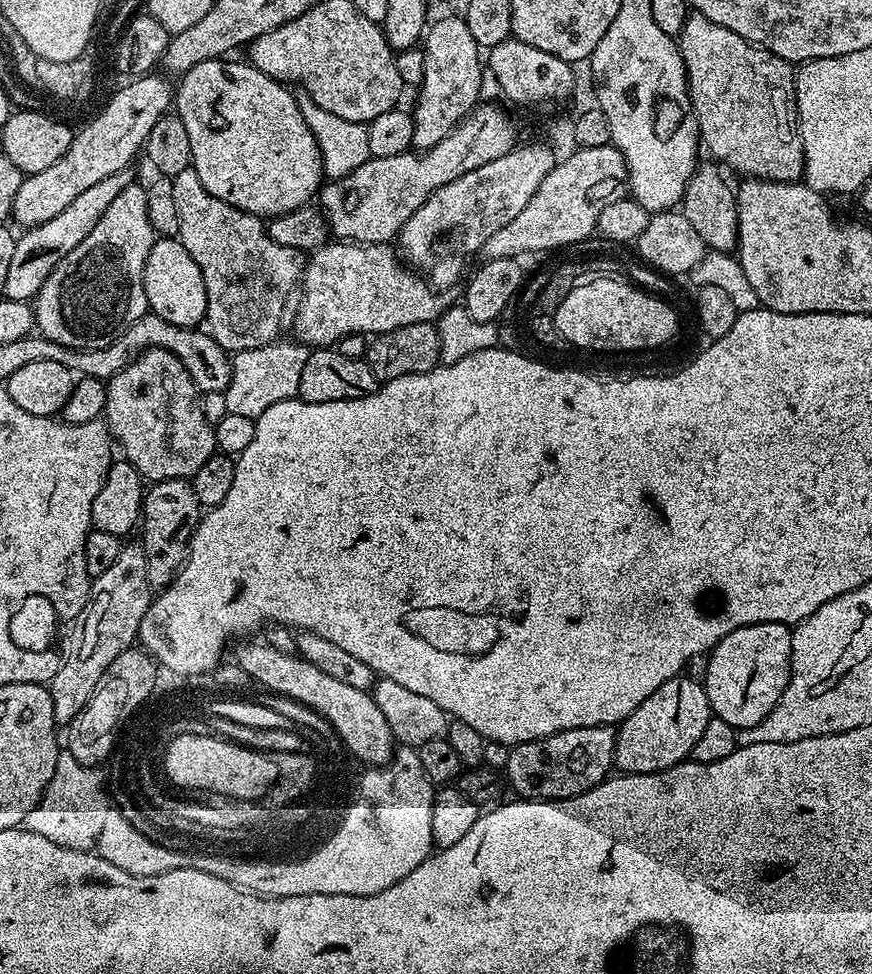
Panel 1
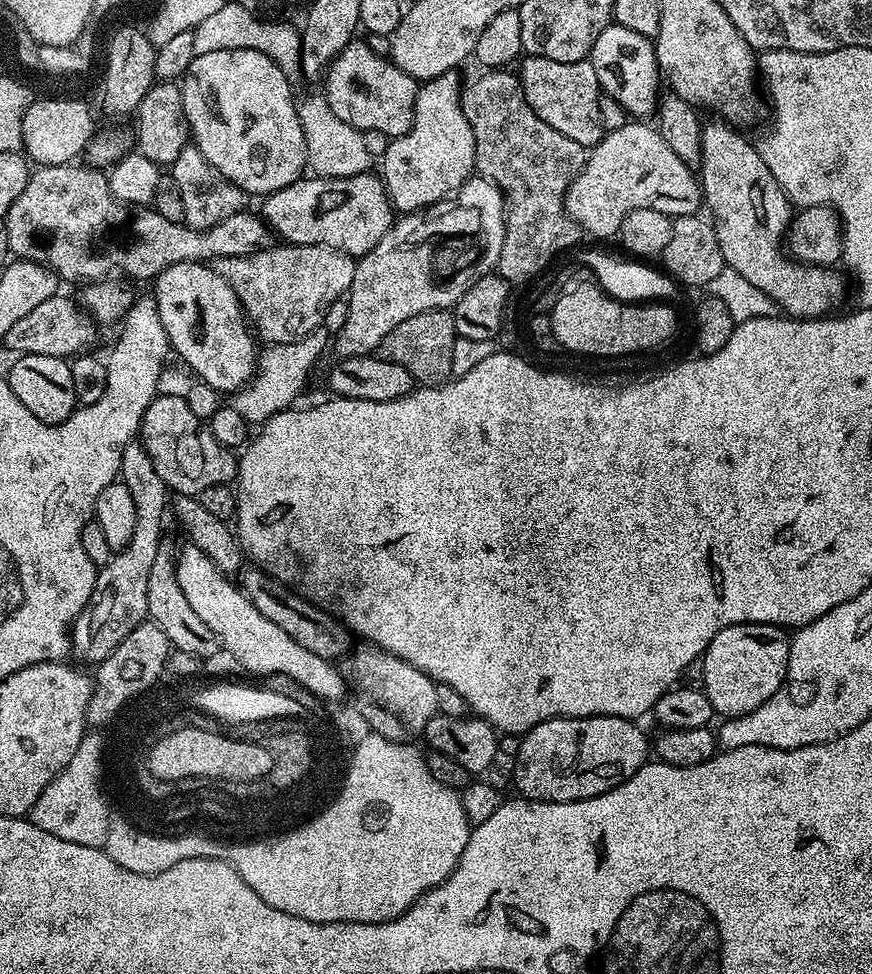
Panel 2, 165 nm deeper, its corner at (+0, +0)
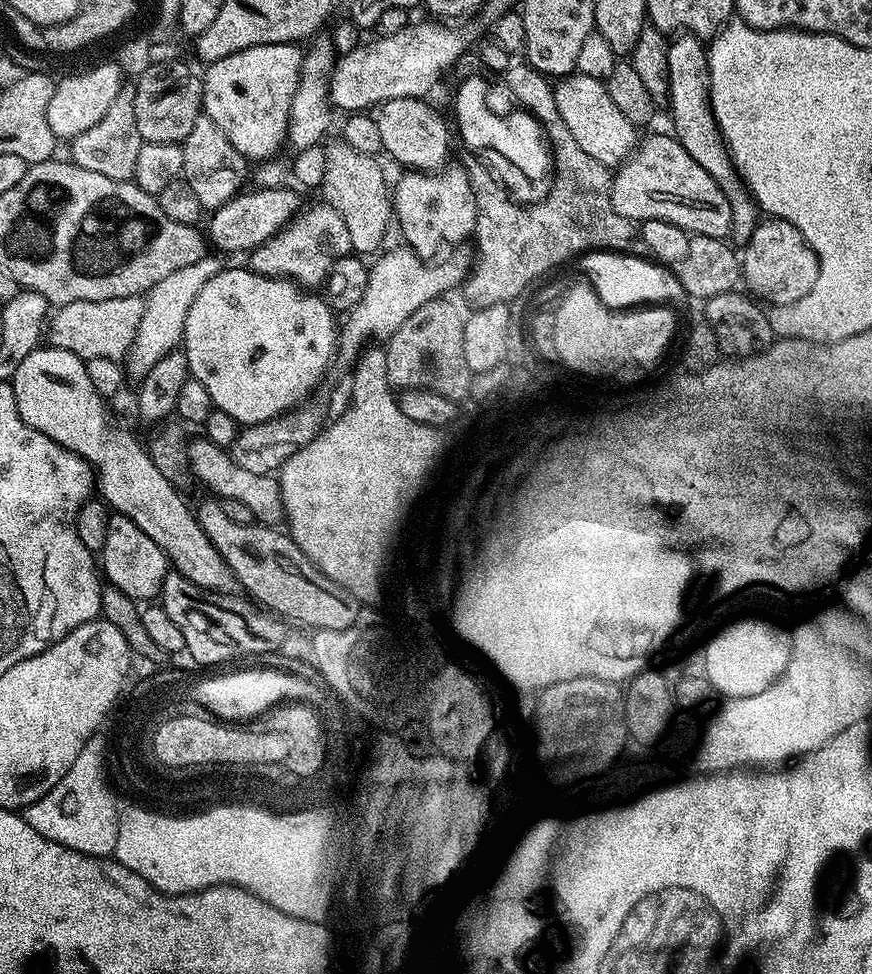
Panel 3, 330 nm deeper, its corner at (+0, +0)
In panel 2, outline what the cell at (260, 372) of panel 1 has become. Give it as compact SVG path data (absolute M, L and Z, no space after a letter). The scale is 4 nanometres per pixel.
M321 324L294 343L274 344L267 347L257 359L257 372L230 400L231 407L246 418L249 424L263 424L274 413L287 411L303 390L318 358L323 354L330 334Z

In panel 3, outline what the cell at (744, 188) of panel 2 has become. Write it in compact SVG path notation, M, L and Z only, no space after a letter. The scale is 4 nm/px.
M681 30L675 33L668 41L666 66L668 67L666 105L668 104L669 110L672 111L671 131L686 150L686 154L690 154L690 158L694 158L694 162L698 162L702 170L712 175L714 182L718 182L718 186L731 200L731 239L739 242L748 241L758 221L758 205L744 185L744 179L736 171L736 163L732 161L732 155L728 152L728 143L725 142L712 113L712 103L708 97L708 54L705 41L692 32Z

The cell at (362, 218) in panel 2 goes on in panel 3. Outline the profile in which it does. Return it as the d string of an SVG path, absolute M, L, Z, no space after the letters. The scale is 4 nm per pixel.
M281 186L279 188L253 187L253 192L241 191L232 196L221 208L211 209L206 227L206 240L216 248L225 248L228 252L247 254L257 248L266 238L283 228L301 207L300 196L295 187Z

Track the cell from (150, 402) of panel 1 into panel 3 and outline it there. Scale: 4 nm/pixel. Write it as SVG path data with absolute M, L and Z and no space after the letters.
M197 438L188 444L188 467L191 475L196 475L214 495L220 496L221 501L233 500L242 502L250 510L250 514L261 524L275 525L282 516L282 509L278 499L278 484L271 475L245 470L238 466L219 444L211 444L209 440Z

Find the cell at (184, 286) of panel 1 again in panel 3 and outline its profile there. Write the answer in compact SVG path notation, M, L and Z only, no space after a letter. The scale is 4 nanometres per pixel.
M241 266L241 268L225 267L218 274L214 274L198 290L196 297L190 302L190 308L184 322L184 339L182 341L182 351L188 363L188 372L191 379L197 380L206 388L206 394L212 399L213 409L230 414L230 418L234 418L237 425L243 426L273 420L285 412L295 409L299 405L296 403L299 402L300 395L303 392L310 391L319 382L320 375L323 374L328 363L331 362L332 346L338 334L338 324L332 321L332 316L334 316L333 309L329 308L315 291L305 290L295 280L289 280L283 276L263 276L253 272L247 266Z

